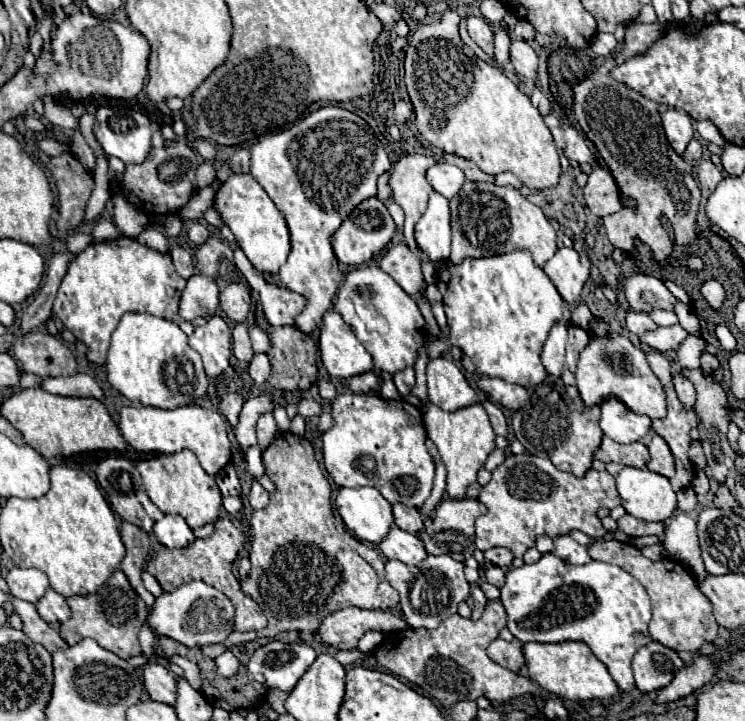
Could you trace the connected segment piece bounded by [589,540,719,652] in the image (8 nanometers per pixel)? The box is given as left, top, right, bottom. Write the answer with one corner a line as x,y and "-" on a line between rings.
595,540
589,544
589,556
593,560
615,564
635,576
643,588
647,590
651,604
653,604
653,620
649,622
649,632
655,642
673,648
677,652
699,652
705,642
713,642
719,630
719,624
713,616
711,602
699,590
699,584
683,564
675,564
671,558
663,558
653,562
645,558
631,542
617,542
617,540

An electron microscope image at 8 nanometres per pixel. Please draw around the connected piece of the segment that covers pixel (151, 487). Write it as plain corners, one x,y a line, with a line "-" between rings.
181,450
177,454
161,454
151,460
139,461
136,468
143,478
147,496
161,512
183,516
191,528
213,524
217,520
221,508
221,492
215,484
215,478
201,468
199,460
191,450

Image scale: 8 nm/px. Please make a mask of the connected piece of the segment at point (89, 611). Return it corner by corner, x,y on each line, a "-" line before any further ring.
115,570
111,580
105,586
101,586
99,592
89,594
85,598
73,596
73,598
67,598
67,602
71,606
72,616
61,624
59,633
69,646
89,637
93,638
101,648
111,650
113,654
117,654
121,658
131,658
131,656
141,654
137,632
139,632
141,624
145,622
147,612
145,612
143,600
131,588
127,576
121,570

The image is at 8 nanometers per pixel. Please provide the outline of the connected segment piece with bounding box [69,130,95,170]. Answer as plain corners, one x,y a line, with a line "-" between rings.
75,130
75,134
73,134
73,140
71,140
69,150
71,150
71,154
73,154
87,170
93,170
93,168
95,168
95,156
93,156
89,144
85,142
85,138
81,136
79,130

